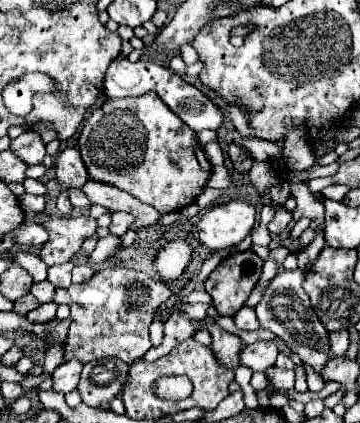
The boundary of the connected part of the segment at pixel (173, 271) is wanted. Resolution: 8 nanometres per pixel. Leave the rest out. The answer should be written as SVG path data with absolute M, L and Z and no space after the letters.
M170 241L166 243L154 259L158 275L166 283L174 283L182 277L184 269L192 261L192 247L186 241Z

